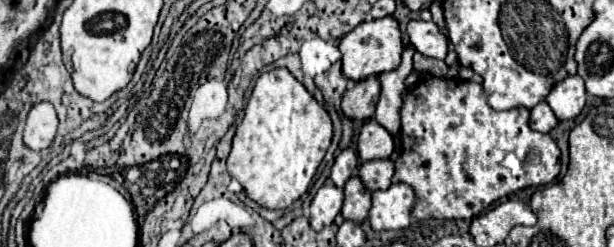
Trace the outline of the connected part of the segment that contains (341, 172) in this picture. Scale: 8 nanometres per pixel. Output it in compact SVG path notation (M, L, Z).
M350 148L342 150L342 152L336 156L336 162L334 162L332 172L330 172L330 180L334 182L334 186L344 188L344 184L348 182L348 178L356 174L356 166L358 166L356 154L354 154Z

